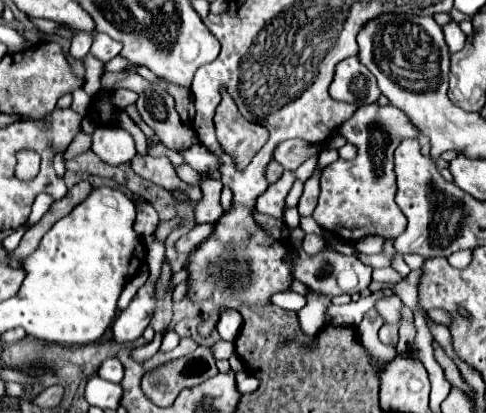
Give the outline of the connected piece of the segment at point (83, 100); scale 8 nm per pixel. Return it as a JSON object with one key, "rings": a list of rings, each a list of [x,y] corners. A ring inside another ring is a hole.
{"rings":[[[77,88],[77,90],[73,92],[73,104],[71,104],[71,108],[73,108],[75,112],[79,112],[81,116],[85,116],[87,110],[89,110],[89,104],[91,104],[91,98],[87,96],[87,92],[85,92],[83,88]]]}

